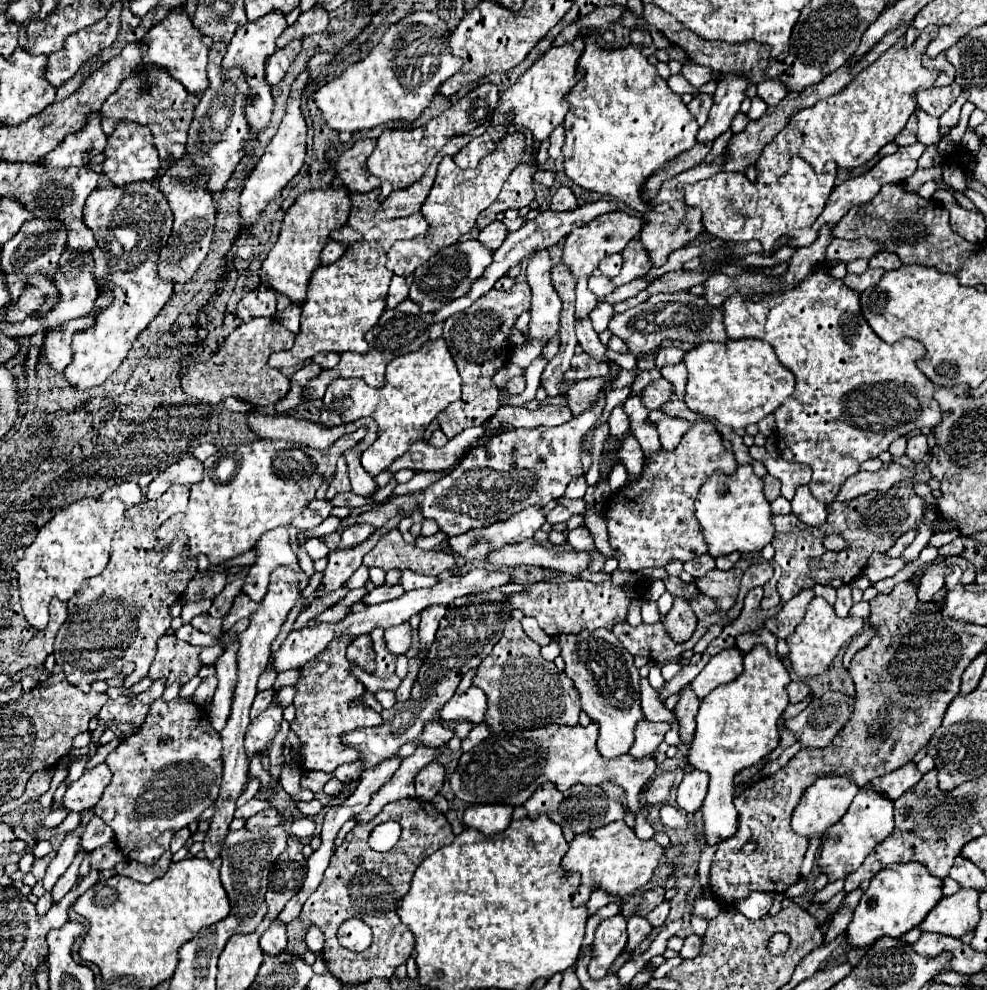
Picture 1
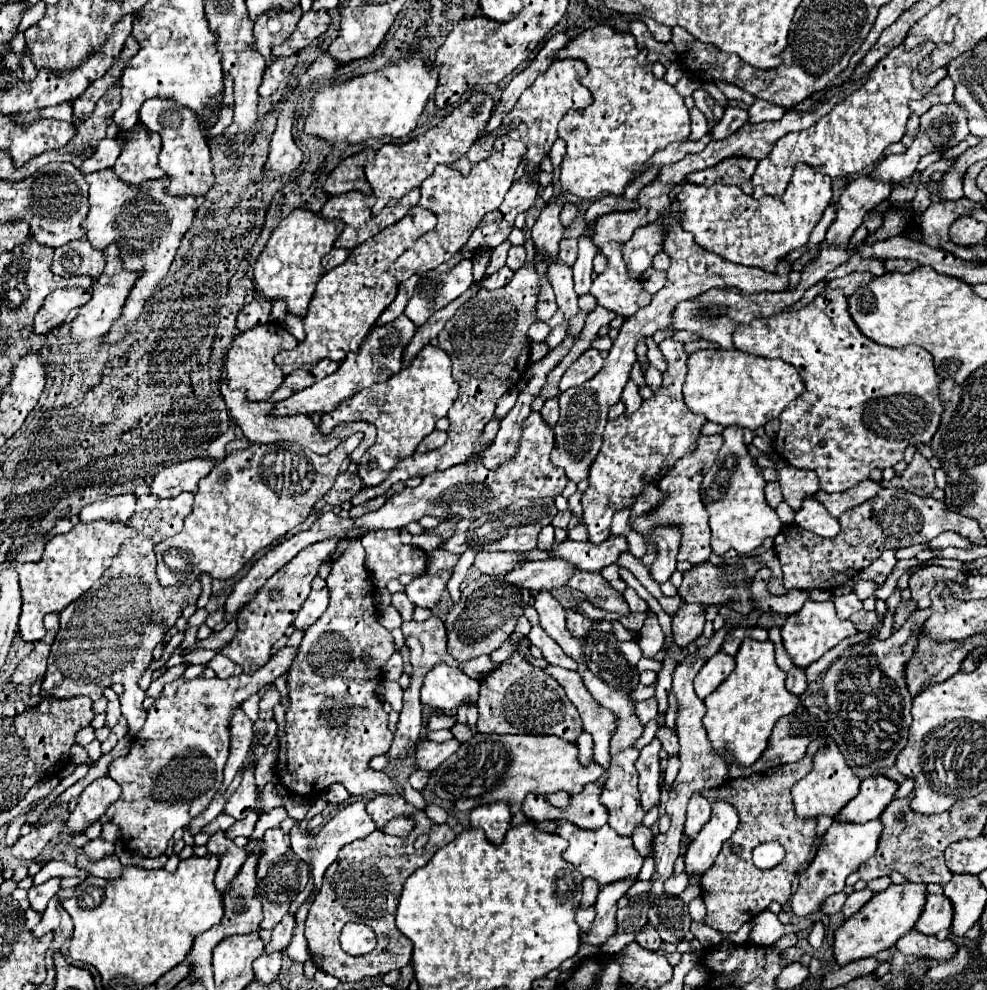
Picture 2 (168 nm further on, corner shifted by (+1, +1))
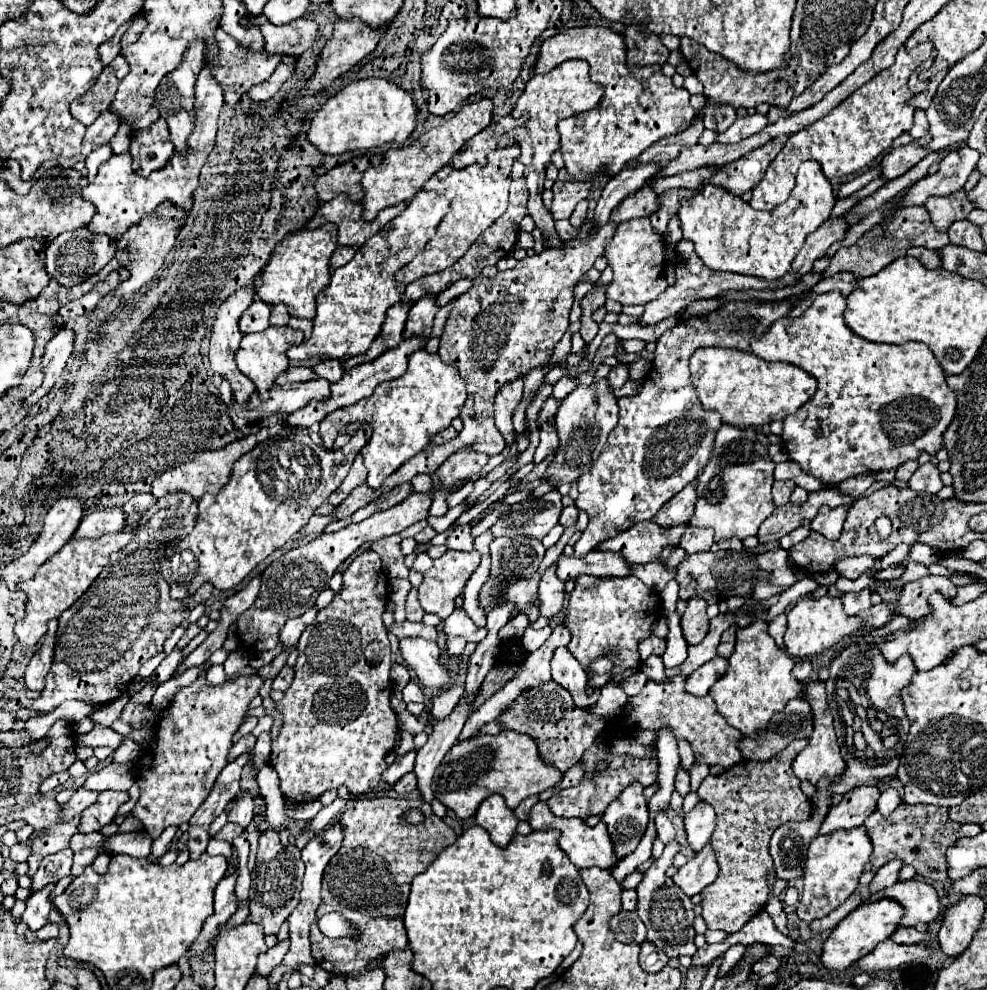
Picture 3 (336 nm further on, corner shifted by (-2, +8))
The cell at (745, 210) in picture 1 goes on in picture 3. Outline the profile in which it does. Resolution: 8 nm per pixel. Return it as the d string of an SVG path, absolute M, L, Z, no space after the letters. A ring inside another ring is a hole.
M807 160L799 166L797 184L789 200L769 212L753 210L739 196L731 196L719 186L705 186L697 196L683 200L677 216L683 238L693 242L697 256L711 270L777 280L791 270L791 262L807 234L829 218L833 206L835 196L829 180L815 160Z

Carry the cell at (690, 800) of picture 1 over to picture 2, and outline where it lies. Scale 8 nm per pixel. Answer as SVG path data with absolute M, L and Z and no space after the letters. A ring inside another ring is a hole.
M696 791L692 795L692 799L688 801L688 811L686 811L686 825L684 825L684 833L692 839L696 837L696 833L702 829L702 825L708 821L710 817L710 803L708 799Z

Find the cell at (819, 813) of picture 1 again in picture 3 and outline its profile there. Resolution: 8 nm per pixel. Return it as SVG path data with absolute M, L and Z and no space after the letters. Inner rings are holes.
M809 682L805 684L805 690L803 690L803 698L809 702L811 706L811 714L813 714L813 734L809 736L807 740L807 746L795 756L793 760L793 770L795 770L795 776L797 778L807 778L811 782L817 782L819 778L823 776L835 776L835 774L841 774L843 772L843 758L839 754L839 744L837 744L837 738L835 738L835 730L833 730L833 716L827 708L827 694L825 694L825 684L823 682Z

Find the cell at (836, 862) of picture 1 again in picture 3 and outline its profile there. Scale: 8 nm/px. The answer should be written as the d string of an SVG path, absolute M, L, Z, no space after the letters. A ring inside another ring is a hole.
M863 826L855 830L837 830L829 836L817 836L807 852L807 866L805 866L805 888L803 898L797 904L797 916L805 922L813 922L817 918L827 916L837 906L841 906L857 888L859 878L863 874L865 864L871 856L871 840Z

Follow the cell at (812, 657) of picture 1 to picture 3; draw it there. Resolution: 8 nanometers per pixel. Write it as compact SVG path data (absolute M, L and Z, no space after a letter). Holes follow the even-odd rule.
M823 596L823 598L801 598L787 614L787 632L785 632L785 650L789 656L803 658L819 654L831 646L841 644L847 636L855 634L865 626L863 618L847 616L839 598Z

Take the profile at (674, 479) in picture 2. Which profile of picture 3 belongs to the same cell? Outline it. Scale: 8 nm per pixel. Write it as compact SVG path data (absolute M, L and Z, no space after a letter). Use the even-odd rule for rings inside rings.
M689 526L687 532L683 534L683 542L679 546L685 548L685 552L693 554L693 552L709 550L711 544L713 544L713 530L703 530L703 528L697 528L697 526Z

